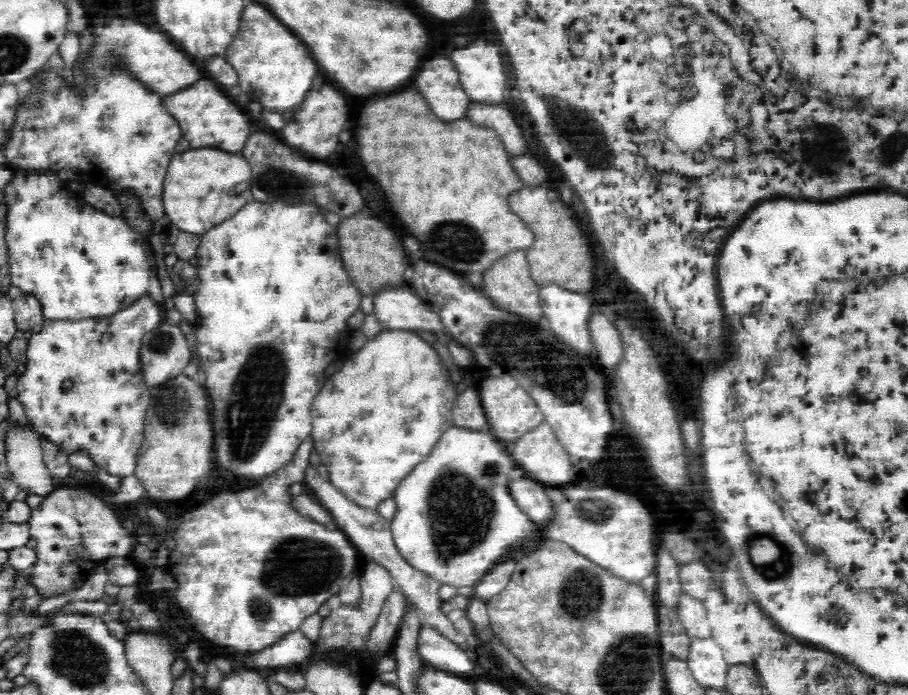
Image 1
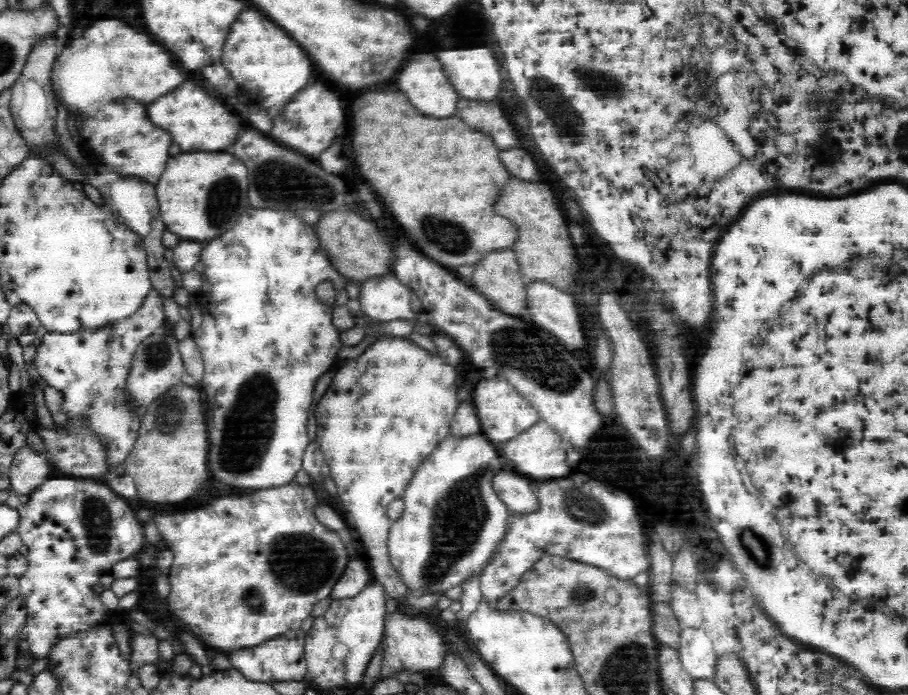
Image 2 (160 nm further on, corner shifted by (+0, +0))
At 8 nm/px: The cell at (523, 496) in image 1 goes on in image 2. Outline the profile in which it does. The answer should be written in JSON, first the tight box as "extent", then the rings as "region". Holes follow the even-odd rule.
{"extent":[492,472,539,515],"region":[[[500,472],[492,476],[492,488],[511,514],[530,515],[539,510],[533,484],[528,484],[526,478],[510,472]]]}

